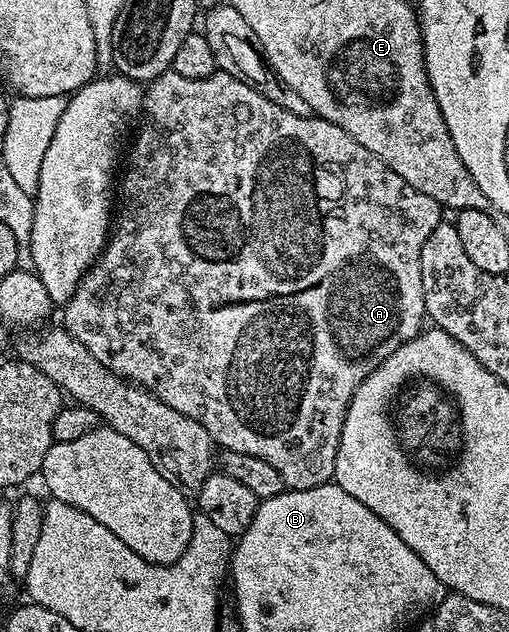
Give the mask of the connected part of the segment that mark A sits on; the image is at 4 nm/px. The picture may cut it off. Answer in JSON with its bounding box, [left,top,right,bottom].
[64,71,443,490]

